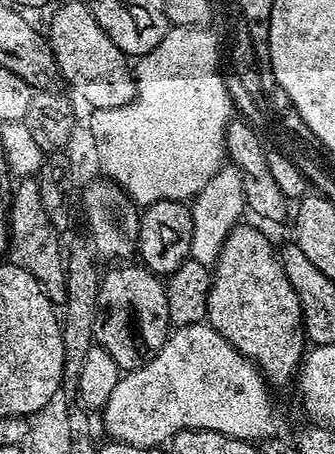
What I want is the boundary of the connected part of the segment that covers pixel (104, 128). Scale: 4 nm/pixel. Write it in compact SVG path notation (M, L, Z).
M173 27L166 33L165 37L145 57L140 58L135 65L135 80L137 93L133 101L123 107L111 107L110 109L94 109L89 117L89 137L93 140L93 149L97 152L97 161L108 180L114 181L118 187L125 191L125 194L133 200L133 204L144 207L156 201L183 201L188 202L194 198L200 189L208 183L217 170L222 167L226 160L225 151L225 129L228 127L233 113L233 101L229 98L229 89L225 86L225 77L221 74L221 53L217 50L217 37L208 33L205 27Z

